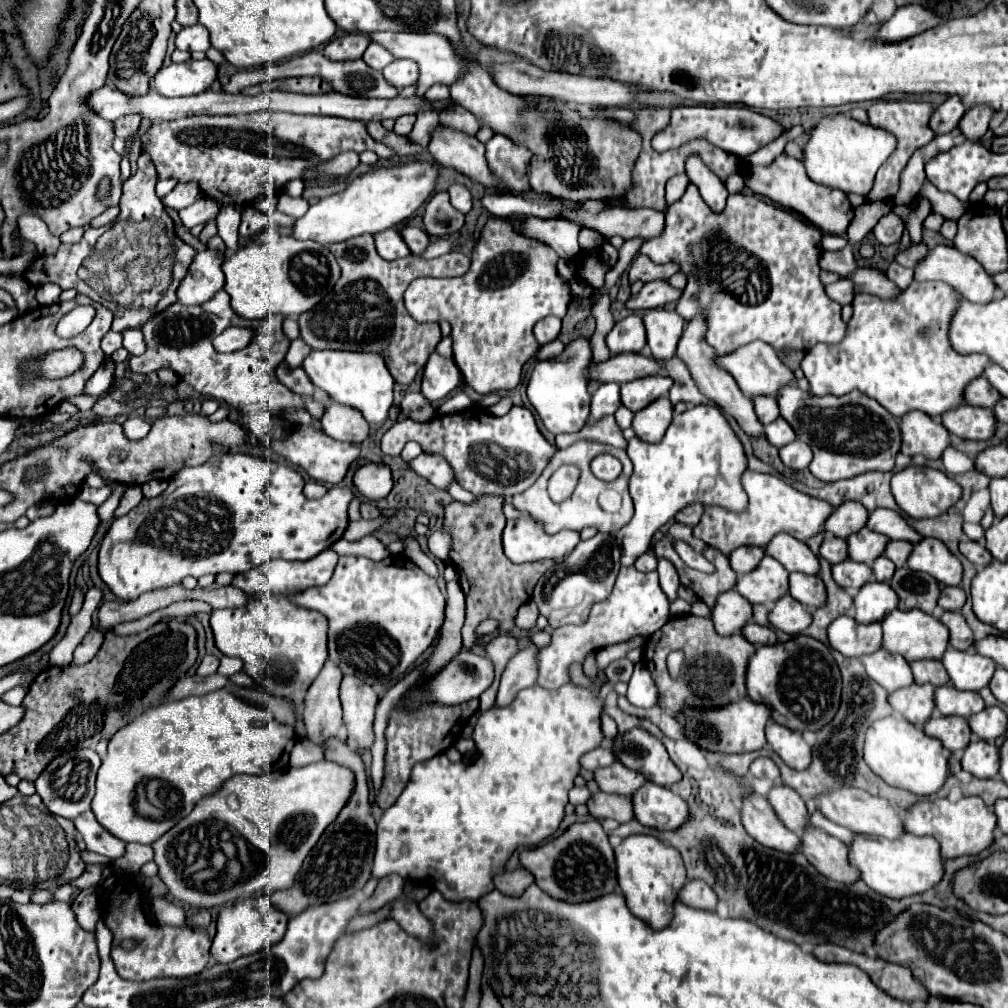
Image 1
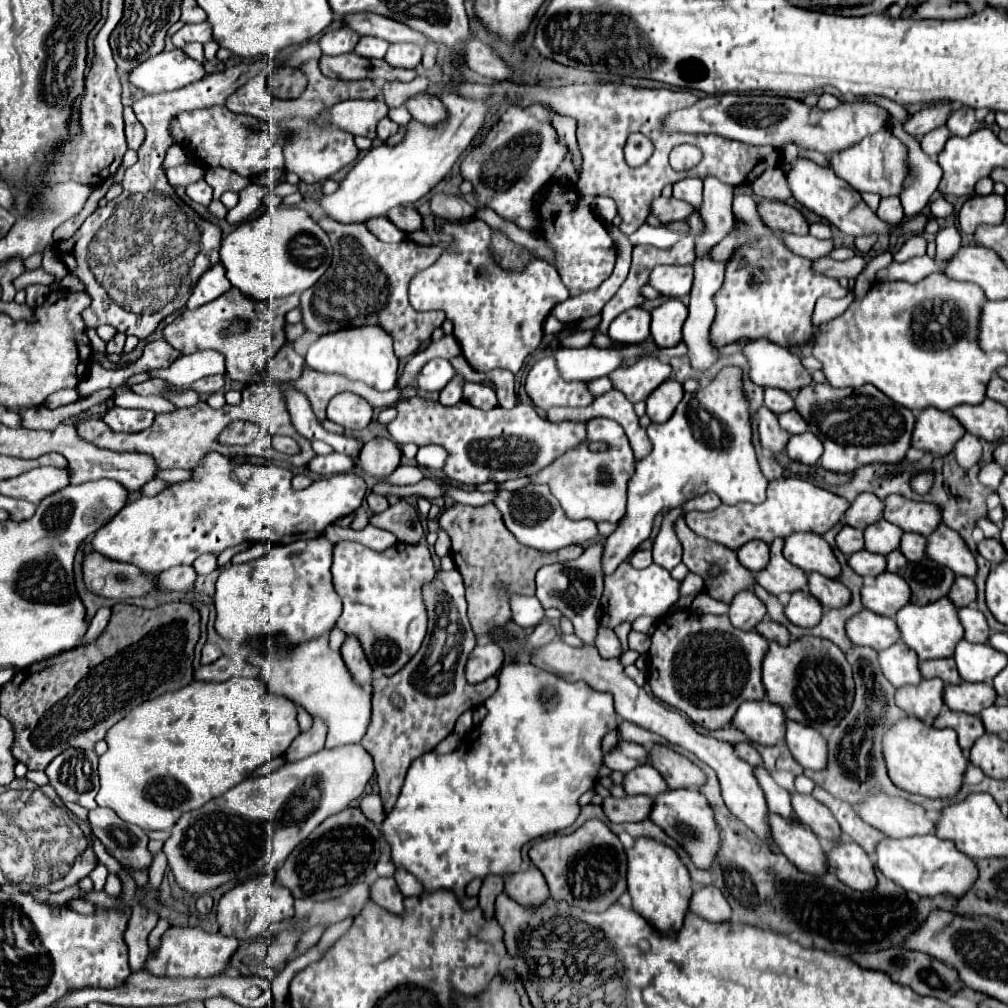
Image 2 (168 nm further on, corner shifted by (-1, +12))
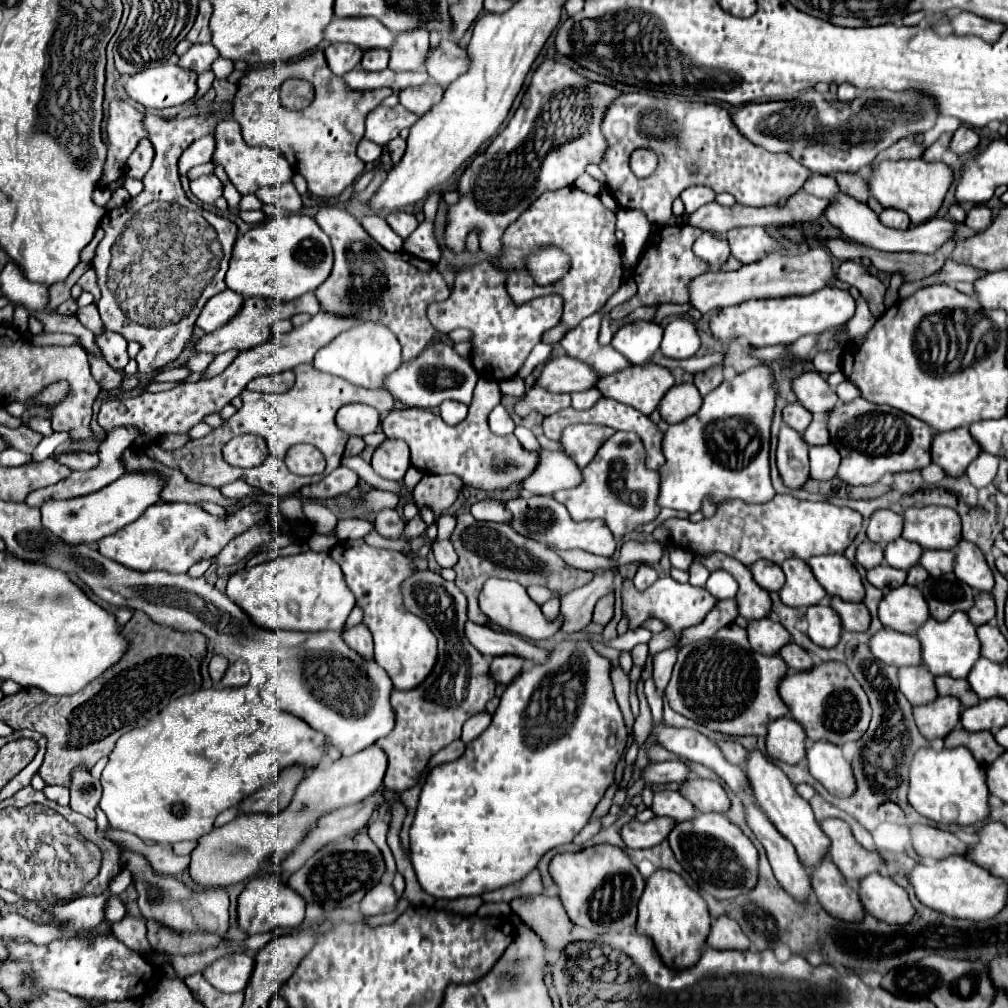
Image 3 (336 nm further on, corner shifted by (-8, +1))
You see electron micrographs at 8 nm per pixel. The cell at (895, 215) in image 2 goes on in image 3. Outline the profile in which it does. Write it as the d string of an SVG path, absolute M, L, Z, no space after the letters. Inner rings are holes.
M884 209L880 213L880 221L888 227L894 227L894 229L908 229L910 227L910 219L904 211L898 211L898 209Z

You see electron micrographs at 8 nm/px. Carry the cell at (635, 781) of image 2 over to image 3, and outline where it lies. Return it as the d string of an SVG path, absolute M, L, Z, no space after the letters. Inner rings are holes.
M660 791L654 793L654 805L652 811L658 817L672 817L674 821L688 821L688 819L696 819L696 807L692 807L692 803L688 803L688 799L684 799L680 793L676 791Z

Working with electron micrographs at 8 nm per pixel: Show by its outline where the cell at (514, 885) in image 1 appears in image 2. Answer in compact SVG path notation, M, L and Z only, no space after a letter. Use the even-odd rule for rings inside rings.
M529 868L517 874L505 874L505 892L519 904L543 904L549 898L549 888L543 874L537 868Z

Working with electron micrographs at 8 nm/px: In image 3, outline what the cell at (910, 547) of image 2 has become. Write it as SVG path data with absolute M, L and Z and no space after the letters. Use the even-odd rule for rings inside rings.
M924 551L920 565L930 575L944 575L952 571L952 555L954 551Z

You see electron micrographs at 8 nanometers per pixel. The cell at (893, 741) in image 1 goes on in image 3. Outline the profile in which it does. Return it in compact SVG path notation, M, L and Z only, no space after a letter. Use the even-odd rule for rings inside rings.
M932 747L916 751L910 765L910 805L924 817L942 825L974 825L990 817L988 785L984 767L976 763L966 747L934 751Z

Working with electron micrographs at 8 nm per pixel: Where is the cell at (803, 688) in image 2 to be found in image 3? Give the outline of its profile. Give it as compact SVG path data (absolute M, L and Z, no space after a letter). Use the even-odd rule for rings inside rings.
M820 663L808 673L788 673L780 683L780 697L790 707L790 715L806 729L810 741L824 739L836 745L858 741L872 717L864 689L844 663Z

